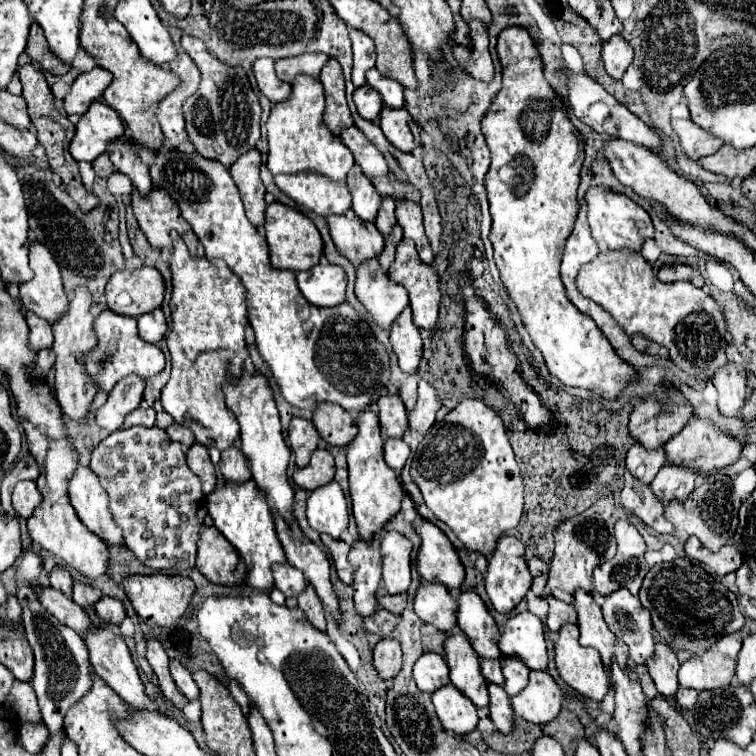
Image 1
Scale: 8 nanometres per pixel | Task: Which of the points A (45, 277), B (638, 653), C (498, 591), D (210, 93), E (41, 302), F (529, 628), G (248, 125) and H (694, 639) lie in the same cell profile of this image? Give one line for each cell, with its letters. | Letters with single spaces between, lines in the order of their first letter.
A E
B
C
D G
F
H

